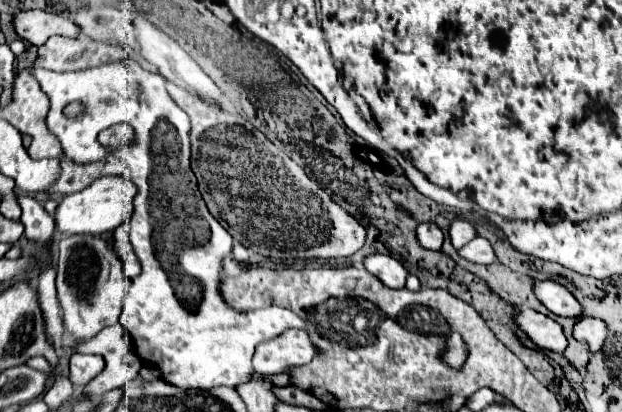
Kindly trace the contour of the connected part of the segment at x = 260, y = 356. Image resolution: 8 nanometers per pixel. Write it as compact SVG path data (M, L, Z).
M287 329L287 333L257 345L253 355L253 367L259 375L283 373L289 367L305 365L313 359L313 345L305 331Z

